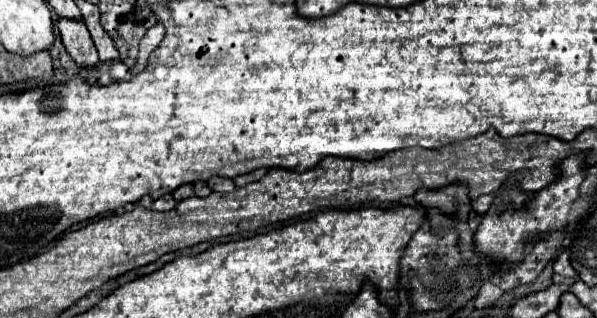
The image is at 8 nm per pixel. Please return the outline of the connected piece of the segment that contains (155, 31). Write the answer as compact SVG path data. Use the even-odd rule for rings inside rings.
M160 22L146 32L146 36L142 38L140 54L138 54L138 64L136 64L134 70L130 70L132 74L138 74L138 72L144 70L144 66L146 66L146 62L148 62L148 56L150 56L150 54L154 52L154 48L164 40L164 34L166 34L166 30L164 30L164 26L162 26Z

